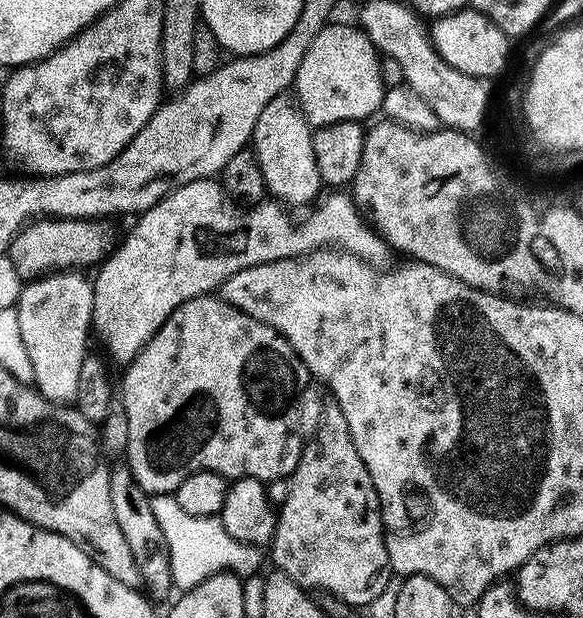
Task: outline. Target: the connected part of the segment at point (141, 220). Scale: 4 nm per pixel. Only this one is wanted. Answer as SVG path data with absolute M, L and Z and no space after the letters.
M215 176L194 179L193 182L177 187L172 193L165 195L156 205L150 207L135 218L134 222L136 222L136 226L129 231L128 238L126 238L121 245L119 242L118 247L113 248L112 252L104 258L99 268L95 270L95 273L97 273L96 277L94 276L94 282L92 284L92 290L94 291L92 329L94 330L95 336L96 333L100 336L100 341L104 344L105 351L120 364L120 367L127 367L131 365L132 360L136 358L138 351L142 351L142 347L160 330L162 323L166 323L166 319L170 319L170 315L178 306L195 297L202 297L211 294L213 291L219 290L224 282L230 279L230 275L238 275L238 271L242 271L246 267L270 263L271 261L277 261L283 257L303 257L305 253L313 253L315 249L323 249L325 247L339 247L347 250L348 253L355 254L356 257L361 257L361 259L366 262L380 263L380 260L382 260L387 253L390 253L388 242L376 232L375 228L370 224L369 218L365 216L360 206L356 204L355 200L353 200L347 192L332 191L329 193L332 193L329 197L327 197L327 195L321 196L319 200L311 206L308 212L312 213L306 214L301 221L295 221L295 219L288 214L291 212L289 212L281 202L275 199L265 199L259 203L253 204L251 208L249 208L252 210L247 213L246 210L242 209L244 208L243 206L238 205L237 198L231 196L228 190L224 188L223 184L221 184Z

